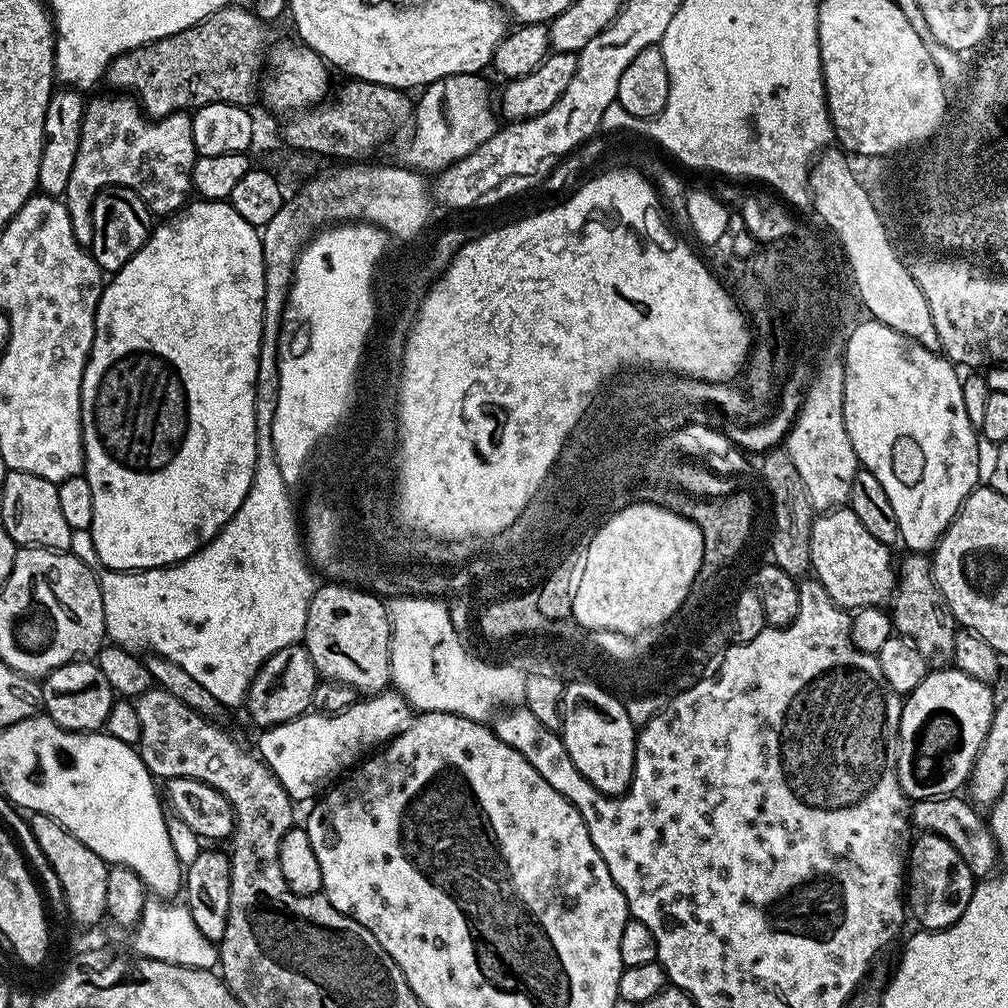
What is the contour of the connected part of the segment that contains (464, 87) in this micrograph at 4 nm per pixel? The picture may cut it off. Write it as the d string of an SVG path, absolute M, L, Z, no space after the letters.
M456 73L425 84L419 93L420 101L417 99L414 104L414 119L407 129L408 136L395 137L391 159L421 174L436 174L486 143L498 131L498 112L494 107L494 92L492 96L483 78L480 74Z

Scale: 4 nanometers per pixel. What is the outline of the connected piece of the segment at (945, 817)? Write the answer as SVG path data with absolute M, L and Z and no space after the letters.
M953 794L935 796L929 800L917 800L911 805L910 819L917 829L945 836L958 850L958 854L962 854L966 866L970 866L973 877L991 877L997 871L1000 850L996 845L996 839L992 837L992 831L988 828L987 819L983 815L979 816L975 812L977 809L962 797L963 795Z

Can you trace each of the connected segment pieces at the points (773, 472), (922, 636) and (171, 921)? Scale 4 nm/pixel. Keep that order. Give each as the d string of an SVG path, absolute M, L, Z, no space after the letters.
M777 446L763 453L760 476L772 495L772 556L771 563L777 564L786 574L800 578L812 567L810 558L810 530L814 519L814 509L810 494L806 494L806 482L794 466L787 447Z
M908 552L898 560L896 591L890 601L893 625L903 635L909 636L918 646L918 651L936 666L944 666L954 654L954 638L958 625L946 598L932 573L932 561L923 552Z
M164 898L149 899L142 910L142 918L134 929L132 944L137 953L149 956L152 960L161 960L171 964L181 964L191 968L215 969L218 964L218 948L211 940L207 940L194 926L194 918L190 918L190 910L183 902L169 902Z

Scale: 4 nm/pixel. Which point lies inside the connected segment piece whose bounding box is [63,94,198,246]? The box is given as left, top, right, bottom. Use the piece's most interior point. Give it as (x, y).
(120, 147)

